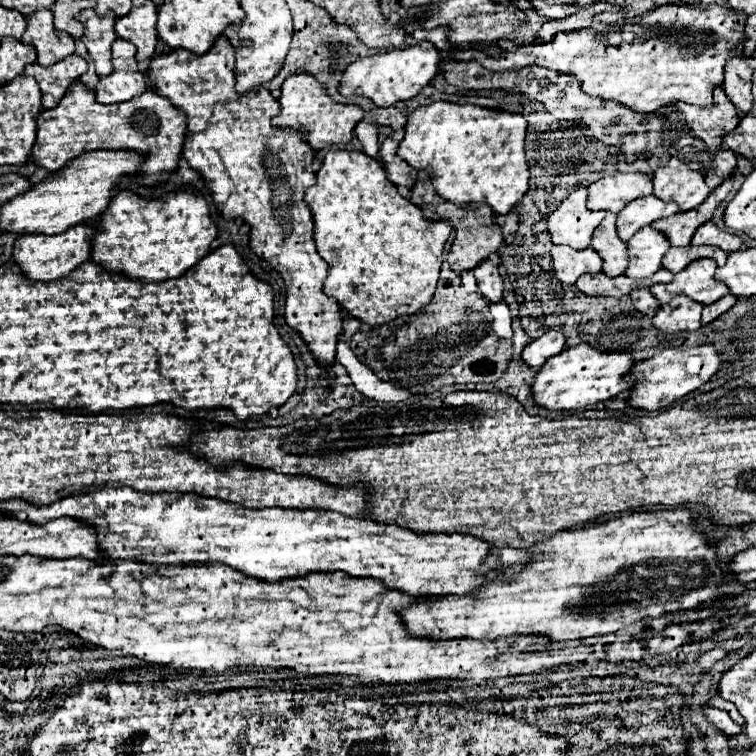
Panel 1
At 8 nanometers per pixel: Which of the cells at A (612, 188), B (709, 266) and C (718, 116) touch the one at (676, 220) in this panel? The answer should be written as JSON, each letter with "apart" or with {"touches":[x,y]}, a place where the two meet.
{"A":"apart","B":"apart","C":{"touches":[722,182]}}

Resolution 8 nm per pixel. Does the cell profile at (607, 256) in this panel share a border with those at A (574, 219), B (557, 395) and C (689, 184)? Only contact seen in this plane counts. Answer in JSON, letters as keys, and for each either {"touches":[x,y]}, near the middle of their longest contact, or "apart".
{"A":{"touches":[596,228]},"B":"apart","C":"apart"}

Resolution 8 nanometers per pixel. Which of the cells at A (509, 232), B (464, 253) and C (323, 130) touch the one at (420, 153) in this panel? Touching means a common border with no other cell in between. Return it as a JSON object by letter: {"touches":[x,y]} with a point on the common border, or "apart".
{"A":{"touches":[505,213]},"B":{"touches":[450,200]},"C":"apart"}

